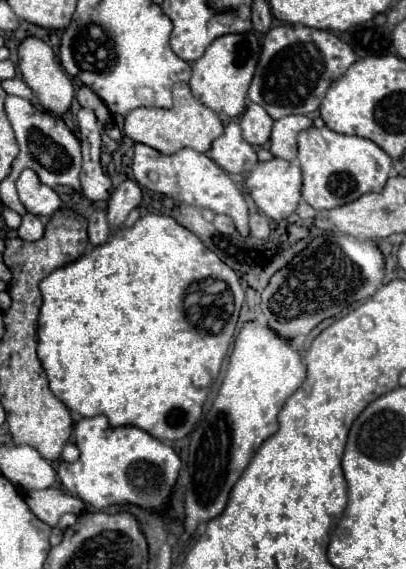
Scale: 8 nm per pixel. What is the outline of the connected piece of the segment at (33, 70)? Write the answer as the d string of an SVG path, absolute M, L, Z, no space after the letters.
M25 38L23 44L19 46L19 70L23 74L23 80L39 98L39 102L45 111L53 114L53 116L63 118L67 114L71 102L73 102L75 92L68 74L65 70L61 70L61 66L55 62L53 50L39 38Z

